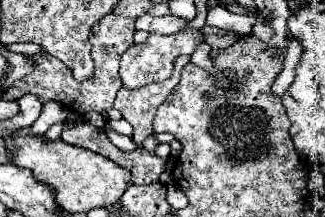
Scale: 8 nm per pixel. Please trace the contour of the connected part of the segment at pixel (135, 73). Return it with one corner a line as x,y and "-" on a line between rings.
189,28
189,30
181,30
177,34
169,34
169,36
161,36
161,34
149,34
149,38
143,44
133,44
123,56
121,56
121,80
127,88
139,88
139,86
147,86
151,82
161,82
165,78
171,76
173,72
173,60
181,54
193,54
197,44
205,42
205,36
201,30
197,28

